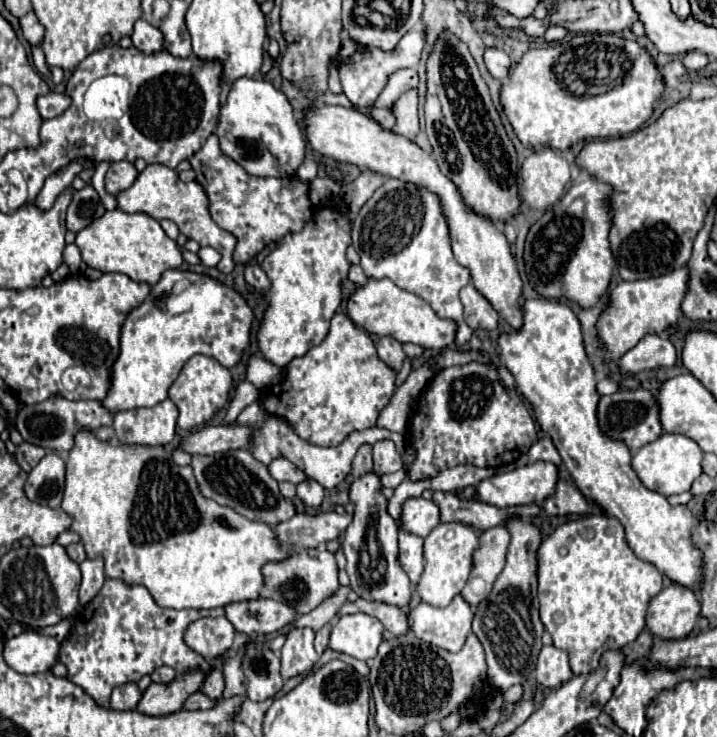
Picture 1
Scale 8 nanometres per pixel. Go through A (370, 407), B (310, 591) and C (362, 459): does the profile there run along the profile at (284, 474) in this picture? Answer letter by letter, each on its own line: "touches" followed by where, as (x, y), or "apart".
A: apart
B: apart
C: apart

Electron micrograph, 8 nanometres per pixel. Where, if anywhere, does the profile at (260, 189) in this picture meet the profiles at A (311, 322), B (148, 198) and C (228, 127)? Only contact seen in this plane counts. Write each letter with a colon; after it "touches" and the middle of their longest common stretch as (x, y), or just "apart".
A: touches (300, 230)
B: touches (215, 221)
C: touches (243, 168)

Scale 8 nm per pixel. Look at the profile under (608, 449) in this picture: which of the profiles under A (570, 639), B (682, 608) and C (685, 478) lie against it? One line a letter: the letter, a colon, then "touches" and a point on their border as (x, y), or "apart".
A: touches (629, 546)
B: touches (683, 586)
C: touches (641, 481)

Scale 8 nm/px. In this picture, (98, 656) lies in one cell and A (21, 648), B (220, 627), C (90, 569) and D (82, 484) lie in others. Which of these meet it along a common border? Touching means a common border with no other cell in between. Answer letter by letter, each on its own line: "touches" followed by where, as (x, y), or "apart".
A: touches (58, 652)
B: touches (187, 644)
C: touches (96, 594)
D: touches (155, 600)

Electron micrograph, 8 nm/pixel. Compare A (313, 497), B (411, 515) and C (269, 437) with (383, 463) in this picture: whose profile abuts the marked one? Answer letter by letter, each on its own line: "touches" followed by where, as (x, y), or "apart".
A: apart
B: apart
C: touches (395, 446)

